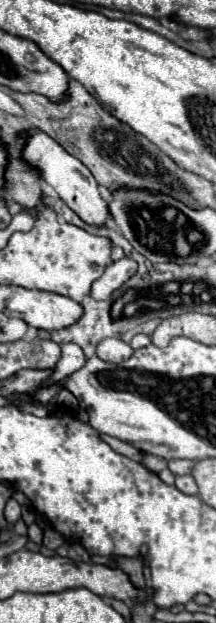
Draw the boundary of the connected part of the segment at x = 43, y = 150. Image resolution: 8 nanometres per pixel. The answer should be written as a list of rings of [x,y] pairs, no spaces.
[[[30,130],[28,144],[24,148],[24,158],[40,170],[44,182],[48,182],[58,192],[58,196],[68,204],[68,208],[72,208],[86,224],[102,228],[110,222],[112,216],[108,210],[108,202],[102,198],[98,182],[94,180],[92,172],[78,158],[72,158],[56,140],[48,138],[46,134],[40,134],[38,130]]]

